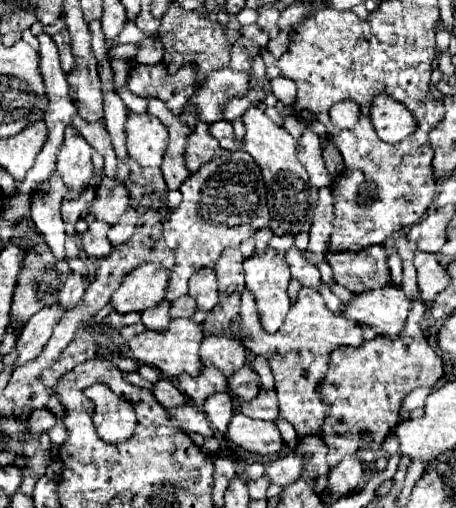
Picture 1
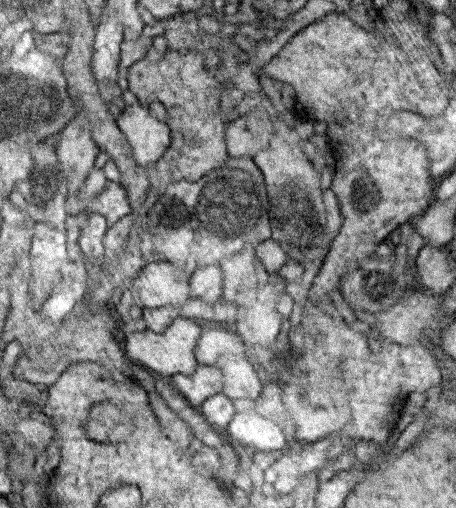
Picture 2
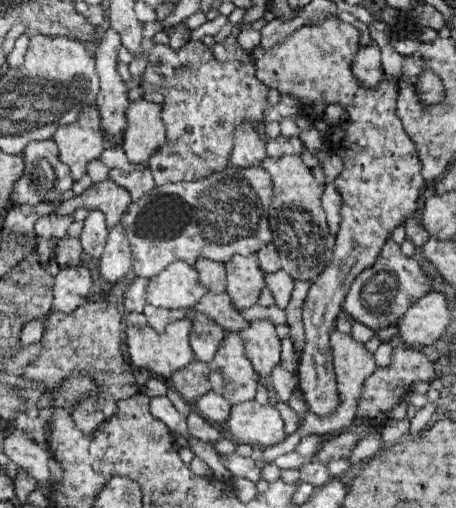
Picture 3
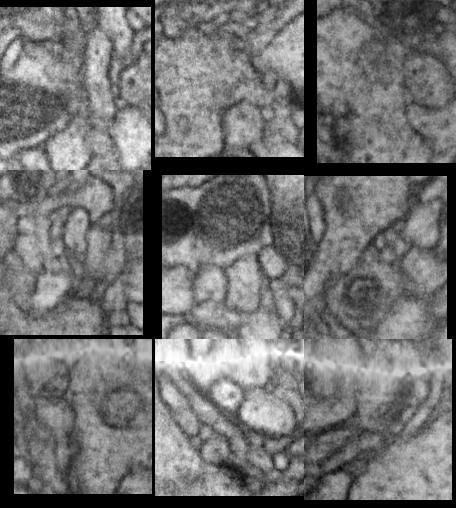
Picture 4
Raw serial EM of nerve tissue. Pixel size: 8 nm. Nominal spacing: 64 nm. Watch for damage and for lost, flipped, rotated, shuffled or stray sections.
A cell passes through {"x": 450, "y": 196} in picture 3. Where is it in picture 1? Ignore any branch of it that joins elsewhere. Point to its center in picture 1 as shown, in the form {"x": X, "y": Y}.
{"x": 431, "y": 235}

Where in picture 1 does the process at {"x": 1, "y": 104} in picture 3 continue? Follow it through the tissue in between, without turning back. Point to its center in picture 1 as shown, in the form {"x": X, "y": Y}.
{"x": 7, "y": 94}

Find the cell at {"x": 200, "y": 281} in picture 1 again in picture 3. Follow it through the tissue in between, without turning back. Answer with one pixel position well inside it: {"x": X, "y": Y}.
{"x": 212, "y": 274}

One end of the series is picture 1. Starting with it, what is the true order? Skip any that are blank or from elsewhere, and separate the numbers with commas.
1, 2, 4, 3

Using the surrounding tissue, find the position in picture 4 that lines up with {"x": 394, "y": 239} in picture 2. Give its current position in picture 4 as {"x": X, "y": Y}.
{"x": 377, "y": 245}

